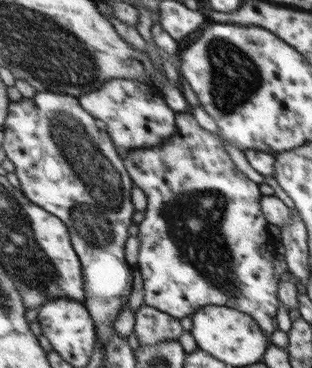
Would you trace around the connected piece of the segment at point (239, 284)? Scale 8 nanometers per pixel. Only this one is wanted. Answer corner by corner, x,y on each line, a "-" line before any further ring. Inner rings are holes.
188,112
177,114
177,127
176,136
161,145
131,149
123,156
136,187
147,196
147,208
137,234
140,243
137,269
143,281
144,304
178,320
208,305
229,306
253,317
269,339
278,329
276,291
279,289
274,275
276,245
266,229
268,221
262,215
260,189
236,169
220,138
202,129

